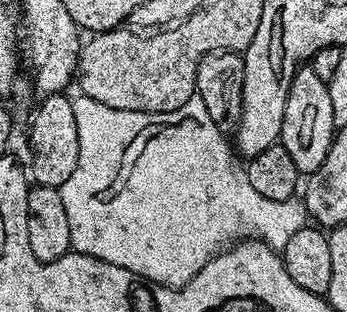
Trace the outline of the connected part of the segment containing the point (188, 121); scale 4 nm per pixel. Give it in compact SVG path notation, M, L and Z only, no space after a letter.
M83 96L77 97L72 106L78 124L81 151L78 155L78 168L71 173L70 180L59 186L59 192L62 196L62 204L66 207L66 220L70 220L70 240L72 241L72 250L75 253L89 254L106 264L118 264L118 268L126 268L140 278L145 278L148 282L157 282L160 286L179 288L185 286L221 250L241 240L253 238L280 252L283 251L284 245L292 239L294 232L309 225L308 210L299 197L291 198L285 202L271 202L258 196L258 192L254 192L254 184L250 184L247 169L241 163L240 166L236 163L237 155L234 153L229 139L228 142L224 139L227 138L225 131L220 130L218 124L214 124L214 120L210 120L210 112L206 112L206 104L202 104L200 98L194 96L190 100L186 100L186 104L182 104L170 112L119 110L118 108L110 108L93 98Z

